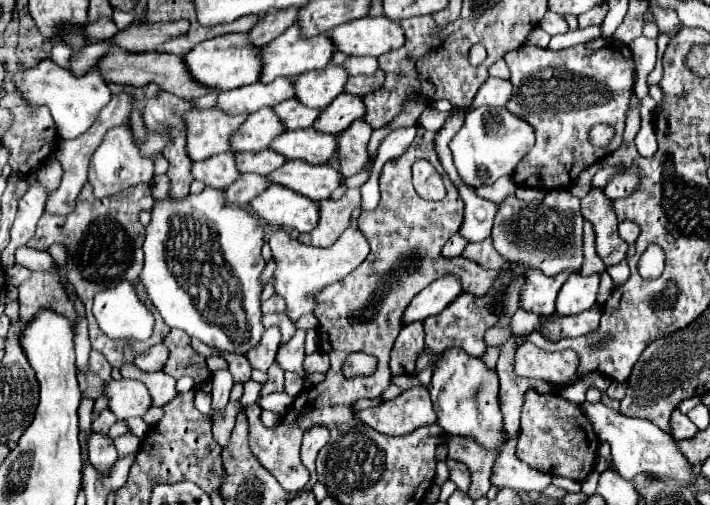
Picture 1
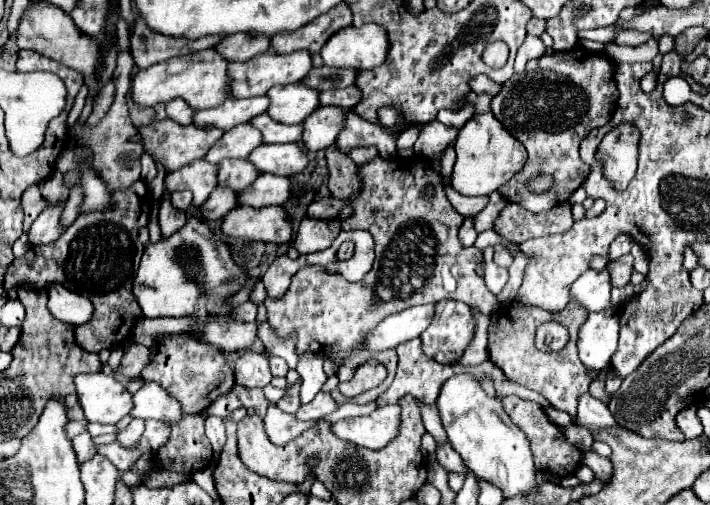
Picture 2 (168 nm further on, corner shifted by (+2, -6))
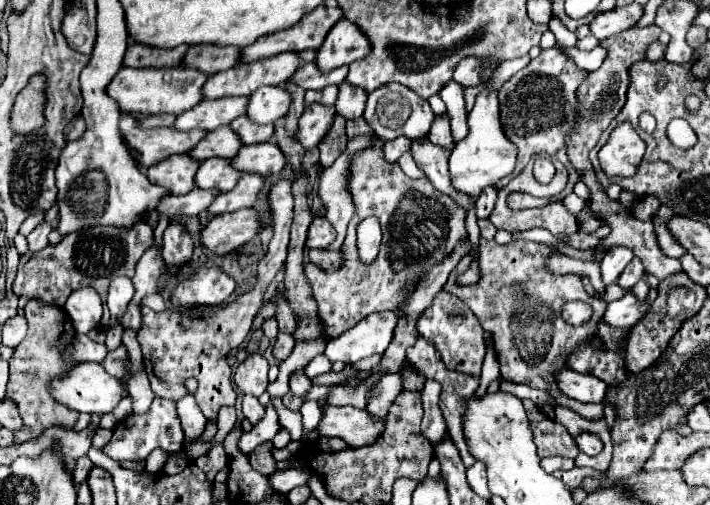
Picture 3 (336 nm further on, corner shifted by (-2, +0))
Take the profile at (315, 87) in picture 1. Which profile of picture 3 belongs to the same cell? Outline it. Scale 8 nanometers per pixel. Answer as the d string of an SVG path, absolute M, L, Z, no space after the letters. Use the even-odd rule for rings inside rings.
M262 86L252 92L246 116L258 124L270 124L288 114L292 104L292 94L282 86Z

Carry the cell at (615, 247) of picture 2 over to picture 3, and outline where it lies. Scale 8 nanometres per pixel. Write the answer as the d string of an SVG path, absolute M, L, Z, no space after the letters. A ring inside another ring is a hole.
M614 246L612 250L608 250L600 262L600 272L602 272L602 282L614 284L618 280L618 276L622 274L622 270L630 264L630 260L634 258L632 250L628 250L626 246Z

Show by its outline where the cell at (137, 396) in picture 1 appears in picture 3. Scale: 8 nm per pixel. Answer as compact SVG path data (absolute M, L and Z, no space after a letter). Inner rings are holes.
M78 364L64 378L58 378L56 382L52 382L50 392L58 402L66 404L72 410L104 416L104 414L110 414L120 404L120 400L126 394L126 384L124 384L124 380L112 378L104 370L102 364Z

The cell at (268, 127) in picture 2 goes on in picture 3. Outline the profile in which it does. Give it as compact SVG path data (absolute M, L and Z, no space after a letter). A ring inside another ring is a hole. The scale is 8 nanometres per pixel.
M240 116L236 118L236 122L230 124L230 128L242 138L244 144L260 144L260 142L268 142L264 138L272 138L274 136L274 124L256 124L256 122L248 122L248 118Z

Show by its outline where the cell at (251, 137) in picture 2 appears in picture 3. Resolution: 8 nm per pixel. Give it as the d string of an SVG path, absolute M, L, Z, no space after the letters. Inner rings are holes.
M220 126L220 130L212 130L206 136L208 138L198 142L198 146L194 150L190 150L190 156L198 158L200 162L208 160L212 156L232 158L242 148L240 138L236 138L236 134L232 134L230 126Z

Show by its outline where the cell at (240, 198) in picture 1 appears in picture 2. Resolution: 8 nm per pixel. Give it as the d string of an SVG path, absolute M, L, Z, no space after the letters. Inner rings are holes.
M216 188L216 192L212 192L208 196L208 200L198 208L198 212L206 218L206 220L220 220L228 214L228 210L236 208L236 192L232 192L230 188Z

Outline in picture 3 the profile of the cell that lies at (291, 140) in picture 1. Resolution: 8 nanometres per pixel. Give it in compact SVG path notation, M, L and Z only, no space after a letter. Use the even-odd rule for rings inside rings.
M262 142L260 146L242 146L232 158L232 164L242 172L260 172L270 176L278 174L286 166L286 156L276 142Z

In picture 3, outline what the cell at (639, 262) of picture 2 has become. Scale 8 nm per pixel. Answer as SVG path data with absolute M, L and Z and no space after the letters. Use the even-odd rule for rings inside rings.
M650 288L648 300L640 306L636 302L634 294L632 292L626 292L624 298L608 304L608 308L604 312L604 322L608 322L612 328L630 328L630 326L634 326L648 312L652 300L657 298L657 295L657 290Z

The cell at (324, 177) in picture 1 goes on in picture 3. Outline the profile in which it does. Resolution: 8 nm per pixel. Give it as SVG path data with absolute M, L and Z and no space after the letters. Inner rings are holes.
M242 174L236 188L220 194L212 202L208 212L210 214L224 214L224 212L234 212L240 208L254 206L262 188L264 188L264 182L266 182L266 178L262 174Z

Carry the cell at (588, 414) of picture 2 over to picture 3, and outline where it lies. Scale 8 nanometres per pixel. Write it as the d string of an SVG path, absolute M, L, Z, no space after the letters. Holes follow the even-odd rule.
M564 368L556 374L558 386L560 390L574 398L574 400L582 400L582 402L602 402L608 390L608 384L602 382L600 378L592 376L592 374L578 374L570 368Z

